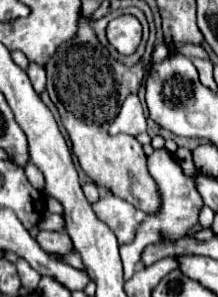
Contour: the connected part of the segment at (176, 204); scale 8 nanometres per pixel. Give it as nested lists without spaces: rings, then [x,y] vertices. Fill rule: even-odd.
[[[164,148],[162,150],[154,150],[152,156],[148,156],[148,172],[152,174],[152,178],[156,180],[160,194],[162,194],[162,208],[158,214],[154,216],[146,216],[146,220],[140,224],[136,238],[132,240],[132,244],[122,244],[120,246],[120,258],[124,264],[124,278],[130,280],[132,274],[138,268],[138,260],[140,260],[140,252],[152,244],[152,242],[160,242],[160,234],[166,232],[170,240],[182,238],[194,224],[198,224],[198,210],[202,208],[202,198],[194,186],[194,180],[184,176],[180,166],[176,164],[174,156],[168,154]]]

